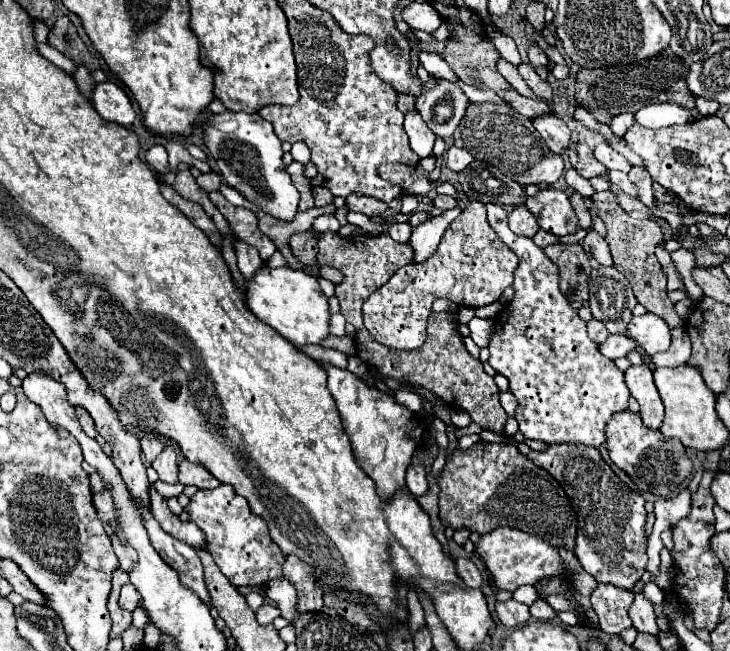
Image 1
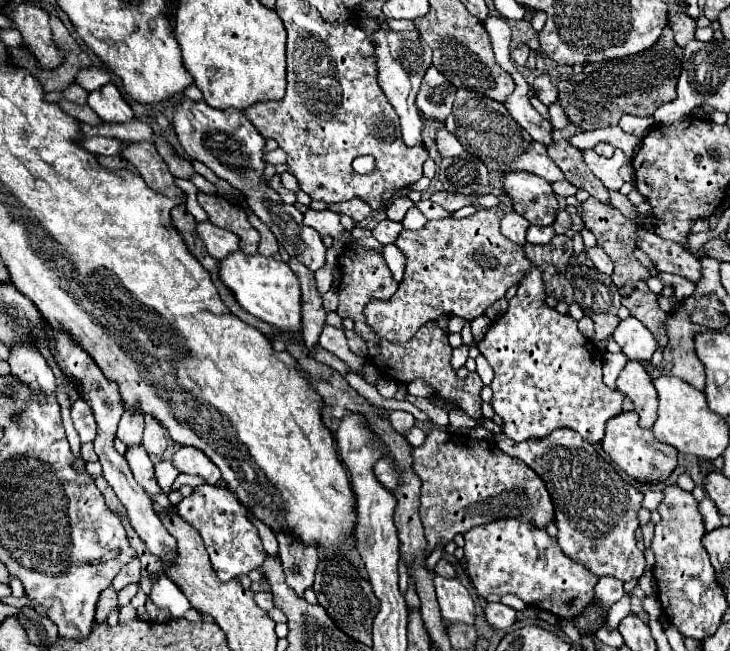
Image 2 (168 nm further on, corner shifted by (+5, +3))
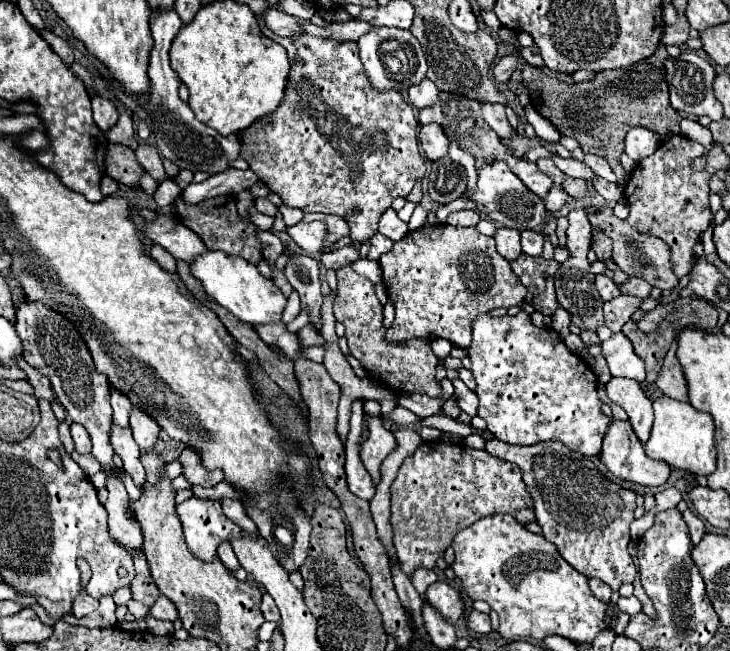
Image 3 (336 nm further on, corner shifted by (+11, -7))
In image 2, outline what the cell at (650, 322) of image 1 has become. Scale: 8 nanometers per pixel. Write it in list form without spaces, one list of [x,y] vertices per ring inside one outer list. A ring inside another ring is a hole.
[[[632,316],[622,320],[612,336],[628,360],[648,362],[658,348],[654,334],[642,322],[638,322]]]

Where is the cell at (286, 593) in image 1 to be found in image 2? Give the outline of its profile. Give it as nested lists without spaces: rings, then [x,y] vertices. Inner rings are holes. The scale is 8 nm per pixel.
[[[248,512],[248,516],[250,516],[250,520],[254,522],[254,526],[260,530],[258,534],[260,534],[260,540],[262,540],[262,544],[264,544],[264,550],[268,552],[268,554],[272,554],[272,556],[278,556],[278,542],[276,542],[276,536],[274,536],[274,532],[266,526],[266,524],[262,524],[262,522],[258,522],[258,518],[254,518],[254,514],[250,514]]]

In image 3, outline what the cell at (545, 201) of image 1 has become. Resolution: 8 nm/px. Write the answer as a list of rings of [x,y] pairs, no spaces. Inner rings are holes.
[[[490,162],[480,168],[476,194],[472,196],[472,200],[478,204],[478,210],[488,214],[490,220],[498,228],[542,230],[546,224],[546,218],[548,218],[548,210],[544,206],[544,200],[540,196],[536,196],[532,190],[528,190],[524,186],[524,182],[518,180],[516,174],[512,174],[504,162]]]

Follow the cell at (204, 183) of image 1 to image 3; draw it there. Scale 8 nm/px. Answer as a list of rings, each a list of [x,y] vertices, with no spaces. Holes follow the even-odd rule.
[[[148,142],[138,144],[136,148],[136,156],[140,158],[140,164],[146,168],[146,172],[156,180],[156,182],[164,182],[168,178],[164,166],[162,166],[162,156],[158,154],[158,150],[154,146],[150,146]]]

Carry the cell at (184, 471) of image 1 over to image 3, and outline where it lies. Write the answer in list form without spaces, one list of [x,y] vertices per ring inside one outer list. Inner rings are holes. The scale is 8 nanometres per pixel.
[[[184,448],[178,460],[180,460],[180,464],[182,464],[182,476],[184,476],[190,484],[198,484],[198,486],[204,486],[204,488],[212,488],[212,486],[216,486],[218,482],[222,482],[222,478],[224,478],[224,474],[220,474],[218,470],[208,472],[208,470],[202,466],[200,456],[198,456],[192,448]]]

